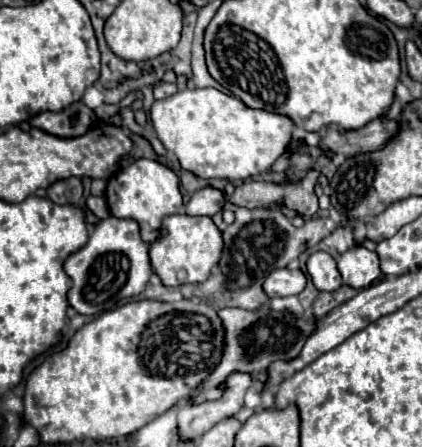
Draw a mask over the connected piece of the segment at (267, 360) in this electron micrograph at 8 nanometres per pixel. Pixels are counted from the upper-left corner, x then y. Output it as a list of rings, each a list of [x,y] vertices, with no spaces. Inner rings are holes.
[[[220,309],[218,317],[222,319],[224,327],[224,349],[218,367],[200,383],[198,393],[190,397],[192,405],[200,405],[204,401],[214,401],[222,397],[224,393],[224,381],[232,373],[248,373],[256,381],[266,383],[268,381],[268,367],[282,359],[290,361],[296,359],[302,353],[302,347],[306,345],[308,337],[316,331],[316,317],[296,317],[288,311],[274,311],[274,309]]]

